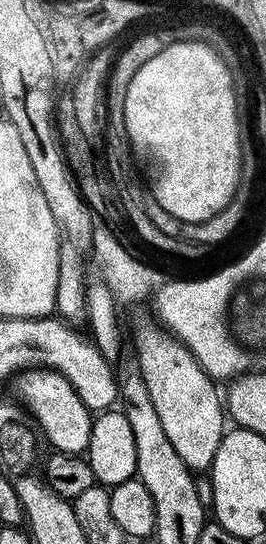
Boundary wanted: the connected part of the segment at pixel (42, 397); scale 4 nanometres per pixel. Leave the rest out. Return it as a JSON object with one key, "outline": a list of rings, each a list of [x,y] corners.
{"outline":[[[40,366],[22,371],[16,380],[17,388],[21,391],[20,399],[35,421],[40,435],[49,439],[48,447],[55,452],[66,452],[76,456],[88,453],[93,416],[89,408],[83,406],[79,394],[75,394],[71,382],[67,382],[63,374],[54,372],[52,368]]]}

